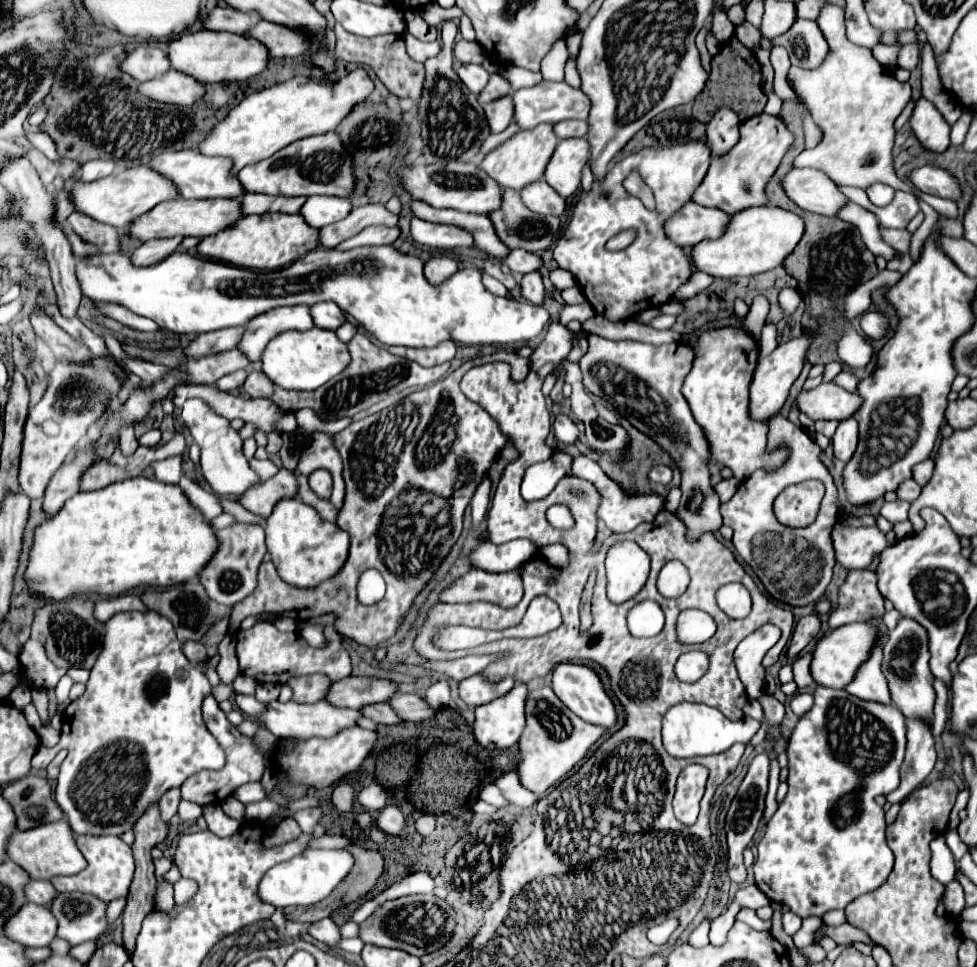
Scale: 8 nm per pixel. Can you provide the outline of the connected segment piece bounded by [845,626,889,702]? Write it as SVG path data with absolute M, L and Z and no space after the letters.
M881 626L881 634L879 634L879 646L875 648L875 652L871 654L869 662L865 662L865 666L861 666L861 670L857 672L857 676L853 678L851 684L847 684L847 692L857 696L857 698L865 698L865 700L877 700L877 702L889 702L889 692L885 686L885 676L881 674L879 662L881 662L881 646L885 644L887 638L887 628Z

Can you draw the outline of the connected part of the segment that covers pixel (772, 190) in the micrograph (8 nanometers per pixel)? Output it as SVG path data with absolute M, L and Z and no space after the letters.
M795 94L795 100L785 100L781 108L781 120L789 126L789 130L795 134L795 144L784 156L777 172L767 186L767 197L770 205L781 207L785 210L799 214L805 220L805 234L801 242L797 244L797 250L785 258L783 268L789 276L797 280L797 290L805 302L805 312L801 318L803 328L815 330L813 346L809 348L809 362L815 364L827 364L831 360L839 360L837 356L837 342L841 338L841 326L843 326L843 312L845 312L845 298L851 294L857 286L871 280L879 274L875 266L875 256L865 248L861 242L861 234L853 224L845 224L839 218L827 218L821 214L805 212L799 209L784 193L782 183L786 174L792 169L793 160L805 150L805 132L803 132L803 114L809 114L809 108L803 104L803 100Z

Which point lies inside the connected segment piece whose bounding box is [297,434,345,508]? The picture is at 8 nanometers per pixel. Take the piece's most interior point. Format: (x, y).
(319, 453)

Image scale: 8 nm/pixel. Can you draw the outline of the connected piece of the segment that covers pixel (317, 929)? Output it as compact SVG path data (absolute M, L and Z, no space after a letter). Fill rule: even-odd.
M325 918L325 920L319 920L319 922L313 922L311 928L309 928L309 934L319 940L319 942L325 942L327 946L337 946L341 942L341 932L339 932L339 926L331 920L331 918Z

